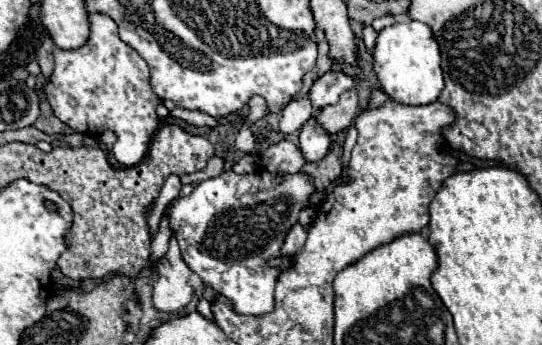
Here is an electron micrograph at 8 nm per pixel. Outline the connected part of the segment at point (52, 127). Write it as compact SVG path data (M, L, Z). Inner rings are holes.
M46 101L40 103L40 117L36 119L34 123L36 129L48 133L48 135L54 135L54 133L72 133L72 129L68 129L68 125L64 125L60 119L54 117L50 105Z

